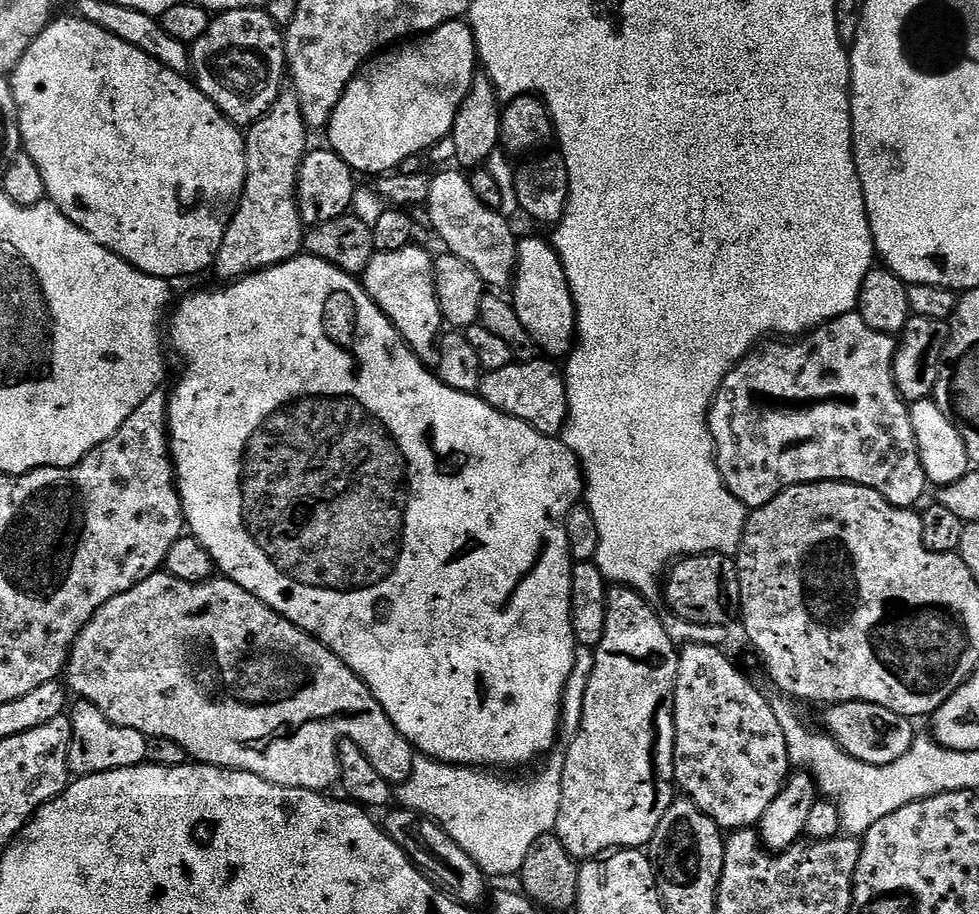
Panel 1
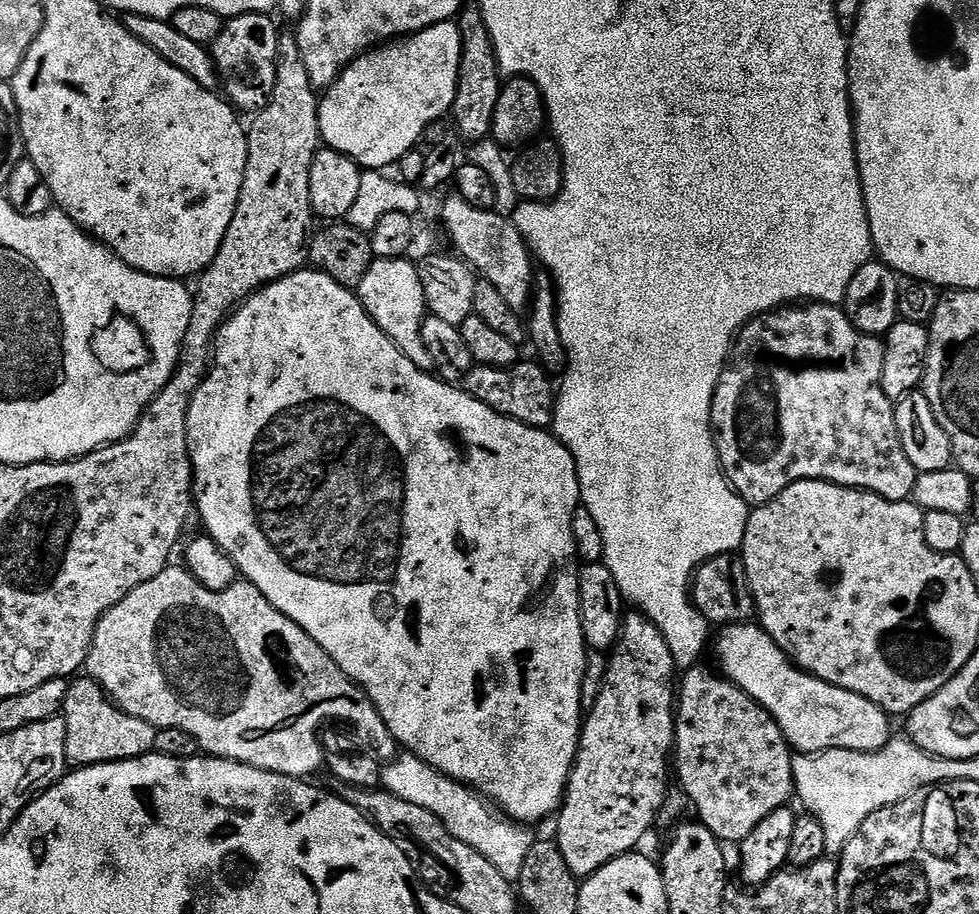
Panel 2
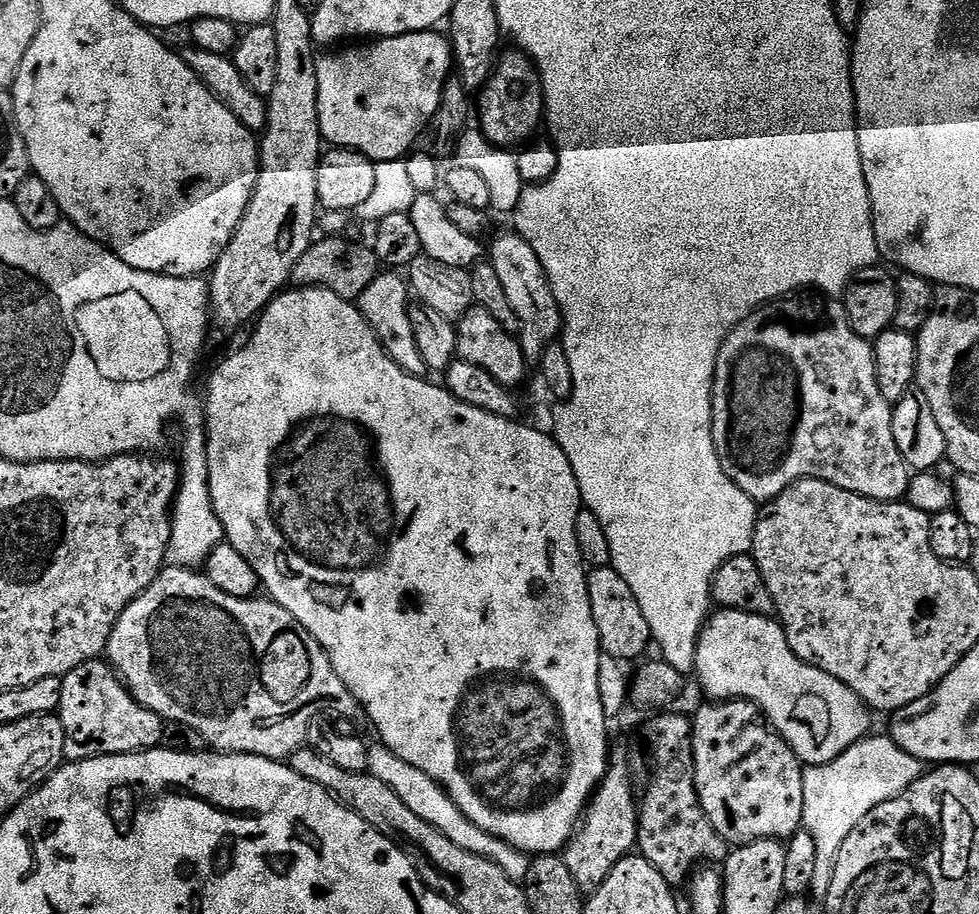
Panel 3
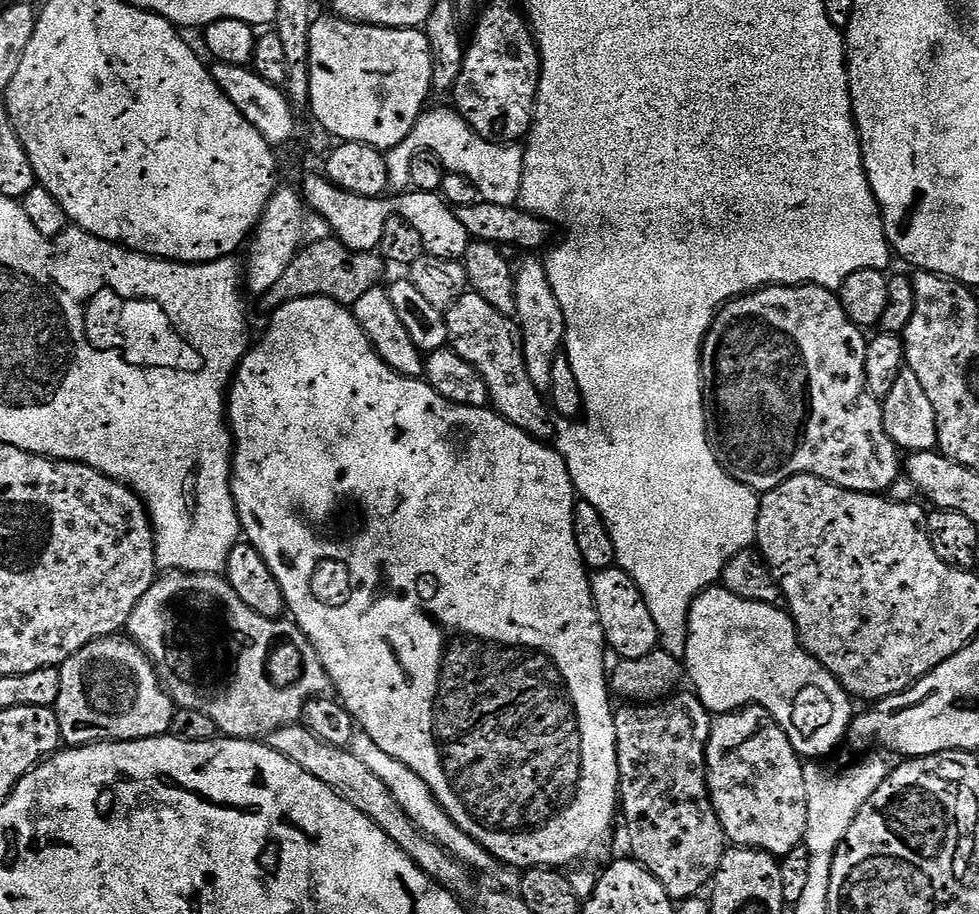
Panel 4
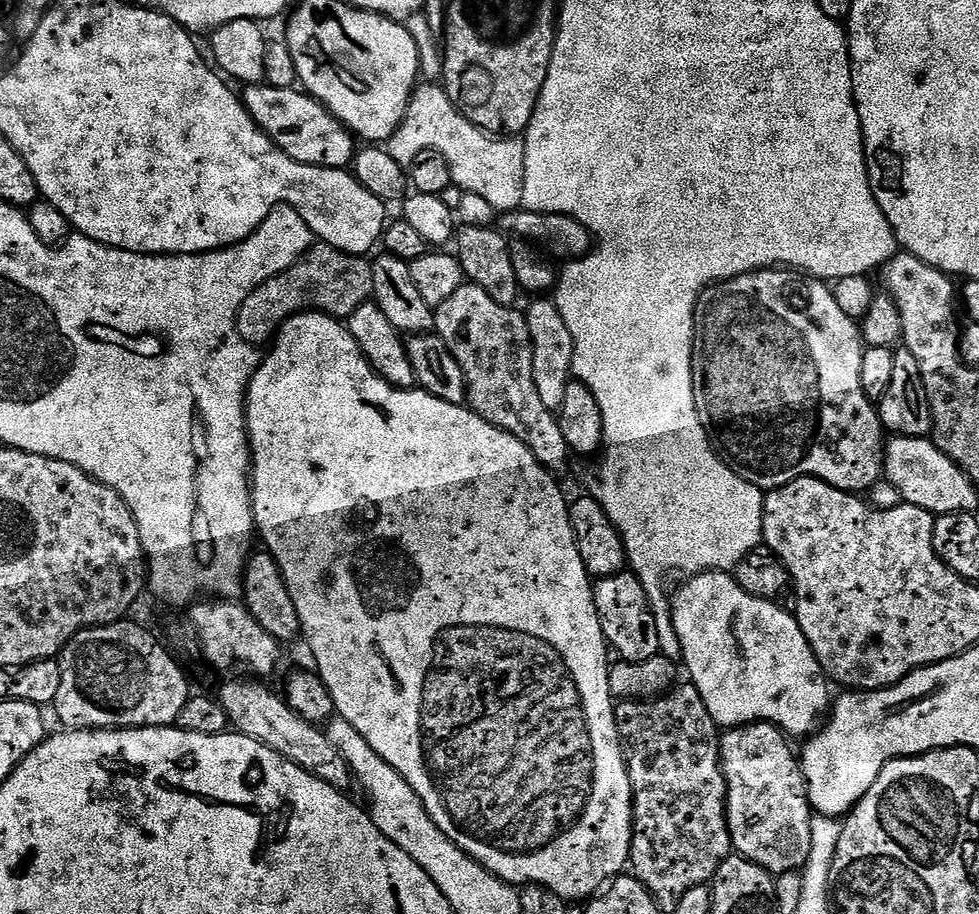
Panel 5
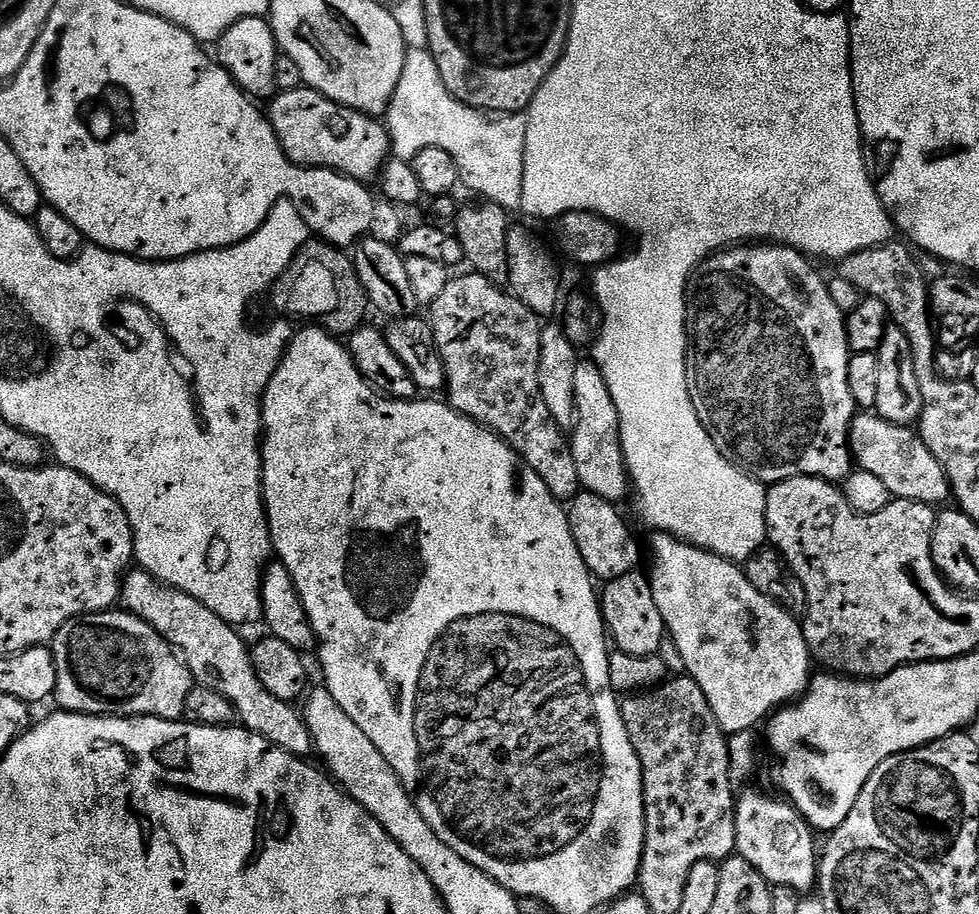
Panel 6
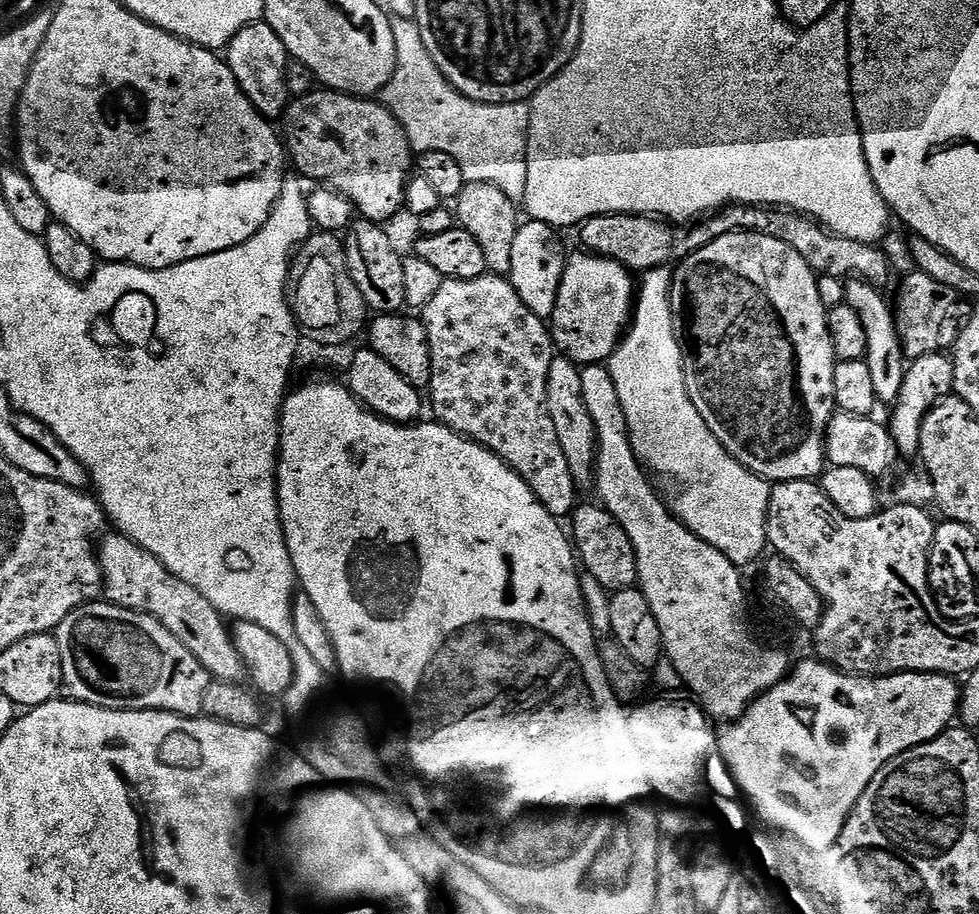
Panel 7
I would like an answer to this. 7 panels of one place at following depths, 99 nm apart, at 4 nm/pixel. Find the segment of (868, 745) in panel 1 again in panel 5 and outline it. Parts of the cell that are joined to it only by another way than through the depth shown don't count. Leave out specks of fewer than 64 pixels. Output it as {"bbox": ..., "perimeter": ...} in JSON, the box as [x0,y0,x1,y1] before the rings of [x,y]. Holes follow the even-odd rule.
{"bbox":[670,572,830,738],"perimeter":[[[700,572],[696,576],[687,577],[683,583],[684,585],[677,592],[675,589],[670,596],[674,630],[678,630],[678,642],[682,642],[682,664],[683,667],[684,664],[688,667],[687,679],[698,690],[698,694],[702,694],[702,702],[706,702],[706,710],[710,710],[710,718],[714,718],[716,725],[727,730],[740,728],[744,724],[771,722],[792,738],[795,736],[804,738],[817,731],[822,717],[830,708],[830,695],[828,696],[830,681],[820,669],[818,658],[814,654],[814,650],[810,650],[810,642],[806,642],[806,634],[802,634],[802,626],[798,626],[795,615],[789,609],[787,612],[786,609],[779,608],[781,605],[777,601],[763,600],[754,594],[746,594],[746,590],[742,590],[742,586],[738,586],[735,575],[728,572]]]}

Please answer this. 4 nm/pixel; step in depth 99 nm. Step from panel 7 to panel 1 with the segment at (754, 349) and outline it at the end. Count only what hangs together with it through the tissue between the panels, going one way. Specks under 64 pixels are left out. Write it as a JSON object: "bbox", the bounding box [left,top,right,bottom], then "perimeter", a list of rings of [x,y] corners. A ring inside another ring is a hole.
{"bbox":[708,311,929,510],"perimeter":[[[859,311],[847,312],[836,320],[830,320],[821,328],[814,329],[803,338],[795,342],[776,342],[757,347],[748,353],[739,364],[736,364],[726,374],[726,378],[716,391],[716,398],[708,410],[708,429],[712,435],[712,444],[716,447],[716,465],[720,477],[724,479],[724,487],[738,498],[738,502],[745,509],[755,510],[766,506],[774,497],[786,488],[793,488],[799,484],[817,484],[823,480],[844,480],[847,484],[866,486],[886,498],[896,508],[912,508],[924,496],[924,488],[929,487],[920,455],[916,449],[914,426],[910,422],[909,405],[900,397],[896,383],[892,377],[892,359],[896,353],[897,341],[891,336],[882,334],[878,330],[870,330],[866,322],[862,322]]]}

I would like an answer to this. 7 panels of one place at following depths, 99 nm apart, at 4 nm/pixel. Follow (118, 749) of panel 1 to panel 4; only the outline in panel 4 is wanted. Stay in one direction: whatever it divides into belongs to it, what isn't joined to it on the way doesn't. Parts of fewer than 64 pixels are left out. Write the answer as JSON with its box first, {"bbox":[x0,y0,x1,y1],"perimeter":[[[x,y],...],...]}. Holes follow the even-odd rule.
{"bbox":[54,635,176,746],"perimeter":[[[127,635],[107,636],[82,646],[78,654],[66,658],[59,670],[62,690],[58,690],[58,702],[54,707],[60,727],[60,738],[65,745],[83,746],[106,740],[145,740],[171,733],[176,704],[167,688],[160,683],[155,664]]]}

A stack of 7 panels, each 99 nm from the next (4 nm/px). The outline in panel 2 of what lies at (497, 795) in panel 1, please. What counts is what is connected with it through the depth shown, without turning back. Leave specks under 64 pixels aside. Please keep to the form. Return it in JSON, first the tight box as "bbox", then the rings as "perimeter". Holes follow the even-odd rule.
{"bbox":[380,754,534,878],"perimeter":[[[400,754],[396,759],[387,761],[383,765],[380,782],[387,792],[398,794],[398,798],[406,798],[406,802],[414,802],[414,806],[430,810],[430,814],[437,816],[442,826],[446,826],[446,830],[458,838],[458,842],[466,842],[480,849],[480,853],[490,858],[490,862],[494,862],[504,876],[518,878],[522,874],[522,862],[526,862],[526,854],[530,854],[534,843],[533,829],[521,826],[493,810],[489,801],[469,785],[458,783],[411,754]]]}

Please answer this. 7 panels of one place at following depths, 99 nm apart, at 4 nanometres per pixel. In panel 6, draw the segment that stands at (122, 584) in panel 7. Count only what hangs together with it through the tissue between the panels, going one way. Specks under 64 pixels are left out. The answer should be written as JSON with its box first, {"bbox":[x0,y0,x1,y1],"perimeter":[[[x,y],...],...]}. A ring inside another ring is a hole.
{"bbox":[119,566,313,758],"perimeter":[[[139,566],[133,567],[125,575],[124,584],[120,587],[119,603],[122,605],[123,611],[131,612],[132,615],[142,618],[154,630],[158,630],[160,637],[170,647],[176,649],[180,659],[190,670],[193,681],[199,687],[218,690],[218,694],[222,694],[222,698],[229,700],[236,711],[237,721],[249,732],[266,738],[266,742],[270,742],[295,756],[308,758],[313,755],[312,735],[306,726],[303,715],[297,709],[295,712],[295,707],[292,704],[282,702],[282,698],[274,698],[274,694],[270,694],[270,690],[266,690],[266,686],[262,686],[262,682],[258,682],[258,674],[252,665],[249,645],[247,643],[244,645],[243,638],[236,633],[239,631],[222,618],[218,618],[218,614],[214,614],[214,610],[202,606],[202,602],[198,602],[190,594],[172,588],[169,584],[163,584],[161,580],[154,579],[149,572],[145,572]]]}

